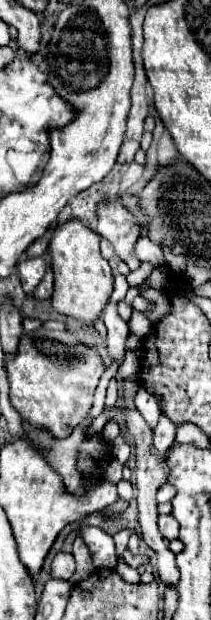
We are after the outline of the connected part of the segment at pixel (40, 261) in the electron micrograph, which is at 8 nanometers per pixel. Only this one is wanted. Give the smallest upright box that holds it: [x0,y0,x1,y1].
[17,257,45,295]

